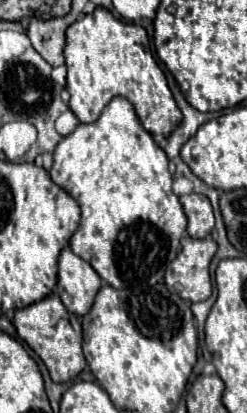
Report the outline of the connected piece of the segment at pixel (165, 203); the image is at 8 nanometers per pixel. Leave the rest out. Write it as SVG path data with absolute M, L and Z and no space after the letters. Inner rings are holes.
M114 97L102 111L100 119L90 123L90 125L78 125L74 133L70 133L68 137L64 137L56 149L54 149L54 165L50 169L50 179L62 187L72 199L76 199L76 203L80 205L82 209L82 219L80 219L80 225L76 229L76 233L72 235L70 239L70 249L82 257L84 261L88 261L94 271L104 279L108 281L108 285L112 285L114 289L126 289L126 287L134 287L134 285L140 285L140 283L148 283L148 285L156 285L164 279L164 271L168 267L170 261L176 259L178 251L180 251L180 239L182 235L186 233L186 215L184 215L184 209L180 205L180 199L172 193L172 175L168 171L168 159L166 159L166 153L154 143L152 135L148 131L144 131L144 127L140 125L136 113L134 113L134 107L124 99L124 97Z

